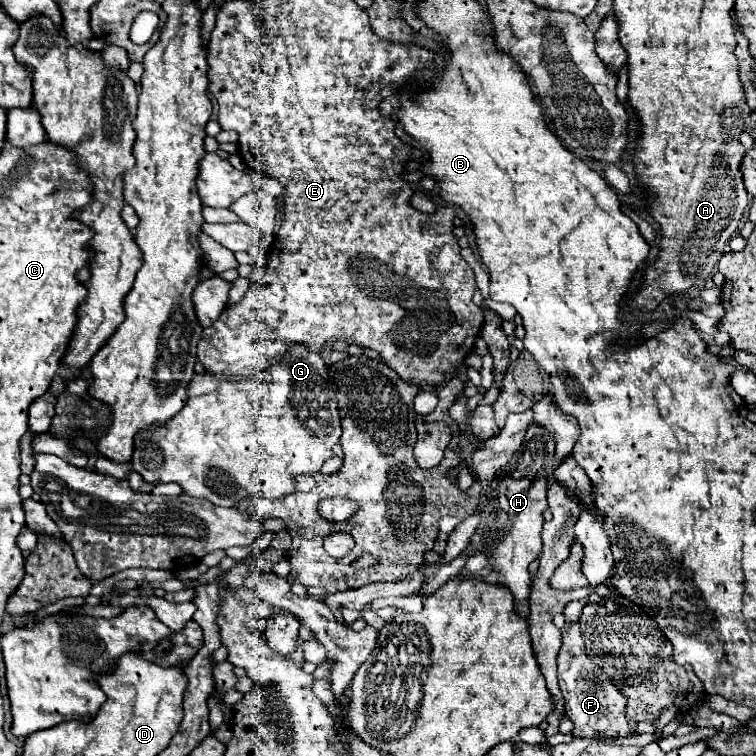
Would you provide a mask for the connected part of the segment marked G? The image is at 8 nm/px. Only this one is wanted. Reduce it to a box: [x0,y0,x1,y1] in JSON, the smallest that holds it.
[132,344,342,506]

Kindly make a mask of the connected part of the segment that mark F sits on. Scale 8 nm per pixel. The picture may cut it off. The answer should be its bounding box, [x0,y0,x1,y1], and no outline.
[558,624,636,738]

